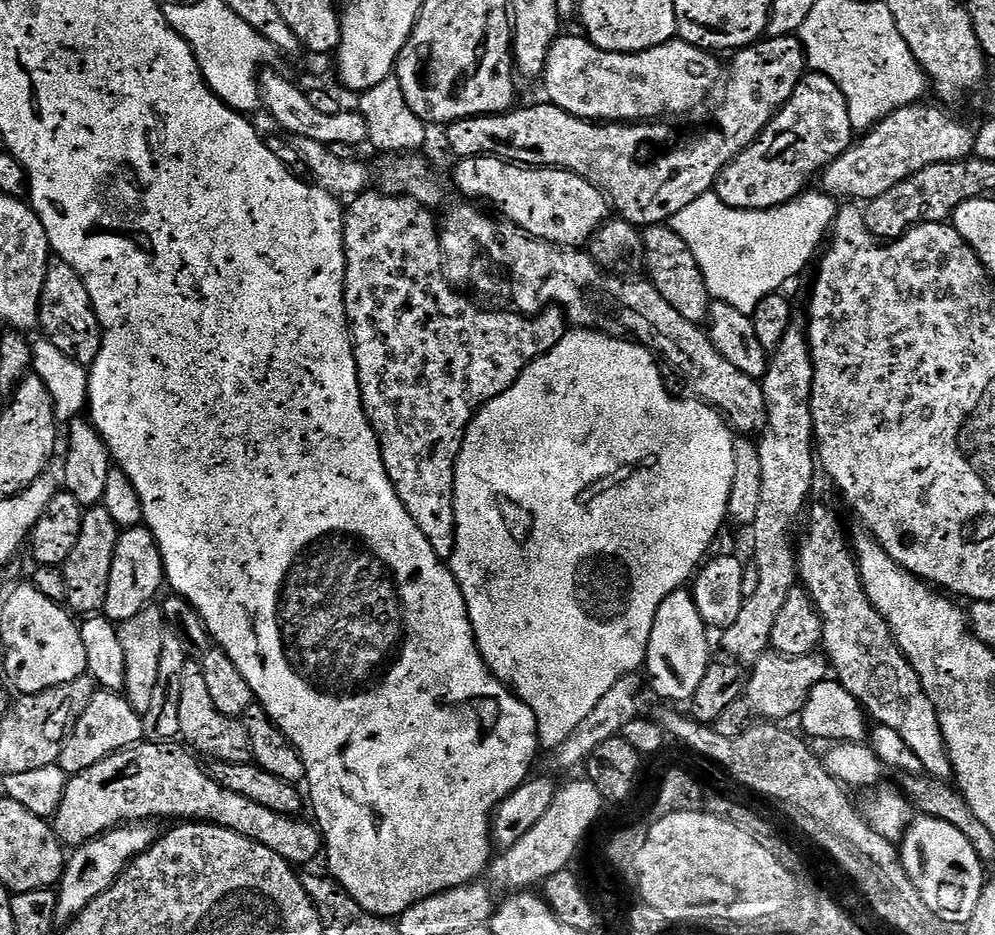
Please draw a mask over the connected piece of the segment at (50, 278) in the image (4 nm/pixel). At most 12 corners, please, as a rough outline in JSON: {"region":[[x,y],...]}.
{"region":[[49,263],[40,299],[46,338],[91,366],[100,353],[98,314],[80,275]]}

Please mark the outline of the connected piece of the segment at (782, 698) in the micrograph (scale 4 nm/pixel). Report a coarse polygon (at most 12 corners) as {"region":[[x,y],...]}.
{"region":[[767,652],[747,677],[745,701],[759,717],[797,715],[829,677],[818,652]]}

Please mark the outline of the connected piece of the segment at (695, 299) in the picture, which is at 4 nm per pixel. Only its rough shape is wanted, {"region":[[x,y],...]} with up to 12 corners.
{"region":[[671,226],[642,236],[647,279],[703,325],[713,299],[690,246]]}

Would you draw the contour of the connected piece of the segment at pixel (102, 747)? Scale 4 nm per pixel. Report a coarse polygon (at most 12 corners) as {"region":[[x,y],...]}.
{"region":[[98,690],[59,758],[69,776],[145,739],[144,717]]}

